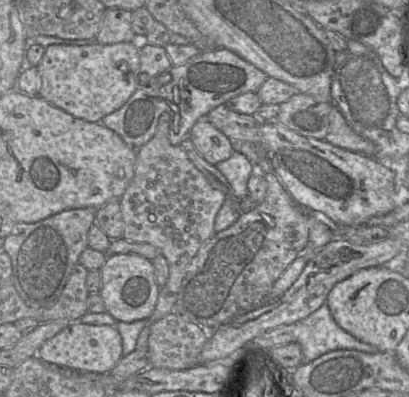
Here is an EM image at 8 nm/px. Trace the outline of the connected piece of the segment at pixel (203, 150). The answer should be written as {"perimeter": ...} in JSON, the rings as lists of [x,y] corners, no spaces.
{"perimeter":[[[207,119],[198,120],[189,137],[198,153],[212,165],[229,159],[234,152],[227,136]]]}

